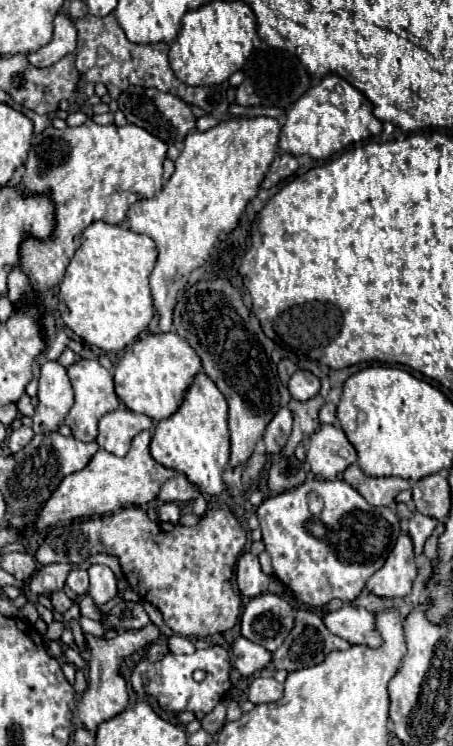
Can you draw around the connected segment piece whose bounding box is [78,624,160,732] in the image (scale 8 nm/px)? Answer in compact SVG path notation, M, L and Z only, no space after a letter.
M148 624L146 628L138 630L138 634L128 634L128 632L122 632L114 638L104 638L104 636L92 636L88 634L86 640L88 640L88 648L90 648L90 688L82 694L82 700L80 700L80 706L78 706L78 712L80 712L80 720L82 724L88 728L88 730L96 730L98 724L102 722L102 716L116 716L120 712L124 712L128 708L128 690L126 690L126 682L124 678L118 674L118 668L124 660L124 656L128 656L126 652L136 652L140 650L142 646L150 644L152 640L156 640L160 636L158 628L154 624Z

